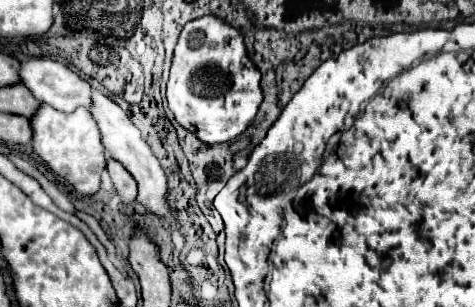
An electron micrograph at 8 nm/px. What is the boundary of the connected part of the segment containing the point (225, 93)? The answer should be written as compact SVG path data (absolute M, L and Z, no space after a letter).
M218 16L190 20L176 44L168 80L168 108L180 126L206 144L238 138L262 104L260 70L248 56L244 36Z

